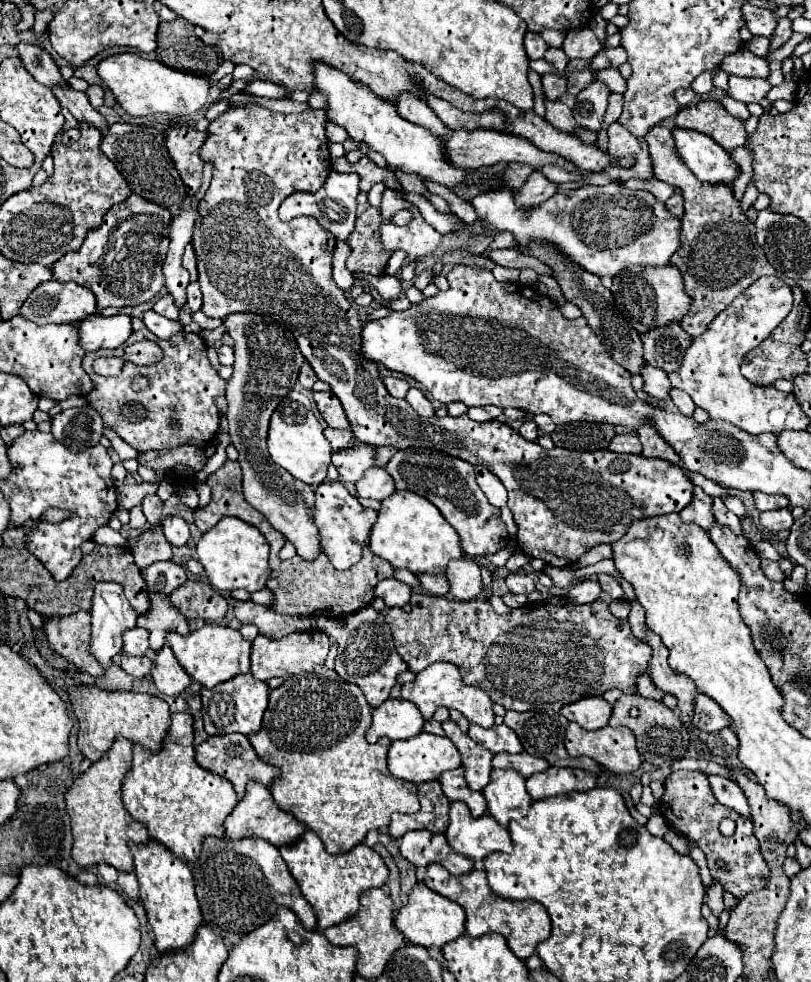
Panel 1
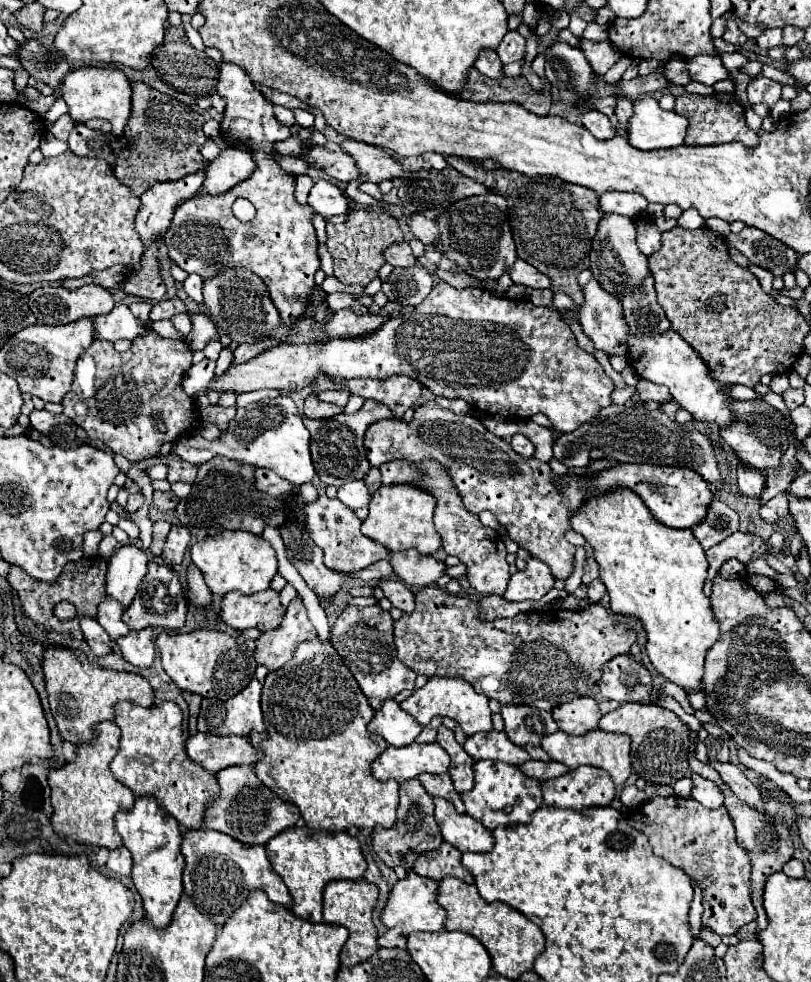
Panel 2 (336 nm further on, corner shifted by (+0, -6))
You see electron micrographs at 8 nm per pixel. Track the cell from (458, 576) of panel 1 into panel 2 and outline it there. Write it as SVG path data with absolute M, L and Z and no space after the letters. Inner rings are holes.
M404 550L404 552L390 552L390 564L394 572L410 586L430 586L436 584L440 576L446 574L446 564L436 560L434 556L424 556L418 550Z

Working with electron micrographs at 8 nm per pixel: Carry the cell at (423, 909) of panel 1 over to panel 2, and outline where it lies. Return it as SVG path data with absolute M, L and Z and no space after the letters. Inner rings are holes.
M410 870L404 880L398 880L392 886L388 904L382 910L382 918L380 918L382 924L386 928L394 928L396 924L402 924L404 936L414 934L414 932L440 932L440 930L444 930L446 912L442 912L442 908L438 908L438 904L436 904L436 890L438 890L436 880L422 878Z

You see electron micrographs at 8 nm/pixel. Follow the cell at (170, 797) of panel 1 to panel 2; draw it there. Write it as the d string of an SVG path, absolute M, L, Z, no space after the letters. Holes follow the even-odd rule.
M118 702L114 722L120 726L122 738L120 750L110 764L112 776L136 796L154 796L184 830L198 830L204 824L206 804L218 798L220 788L216 776L194 764L184 750L182 710L174 702L162 702L152 708Z

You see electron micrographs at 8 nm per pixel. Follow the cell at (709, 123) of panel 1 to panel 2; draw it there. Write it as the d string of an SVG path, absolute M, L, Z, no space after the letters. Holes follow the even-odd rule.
M684 92L676 98L674 112L688 118L688 132L686 132L686 146L714 146L726 142L742 142L744 146L758 146L758 134L746 126L744 108L736 94L712 94L712 96L698 96Z

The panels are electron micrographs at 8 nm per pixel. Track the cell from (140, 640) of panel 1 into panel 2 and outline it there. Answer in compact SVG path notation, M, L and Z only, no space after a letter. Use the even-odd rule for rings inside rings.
M104 598L98 606L98 618L96 620L104 626L104 630L110 634L112 640L118 640L130 632L130 628L122 622L122 614L124 614L124 608L116 600Z

